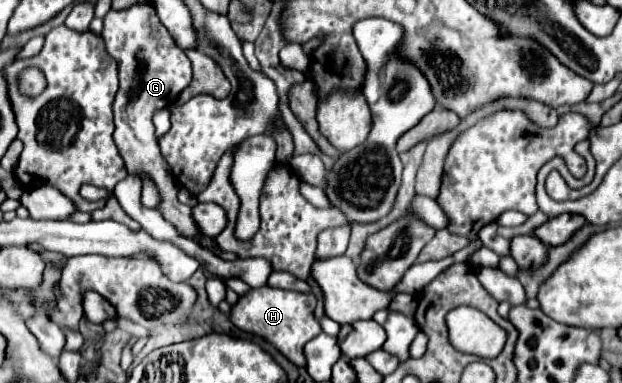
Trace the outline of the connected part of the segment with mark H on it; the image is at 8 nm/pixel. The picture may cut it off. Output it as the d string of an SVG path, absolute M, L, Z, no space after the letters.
M269 286L249 290L245 296L241 296L239 302L233 306L231 322L245 332L265 338L295 366L307 364L305 356L303 356L303 346L311 338L319 336L319 332L321 332L321 324L315 318L315 296L313 294L275 290Z

